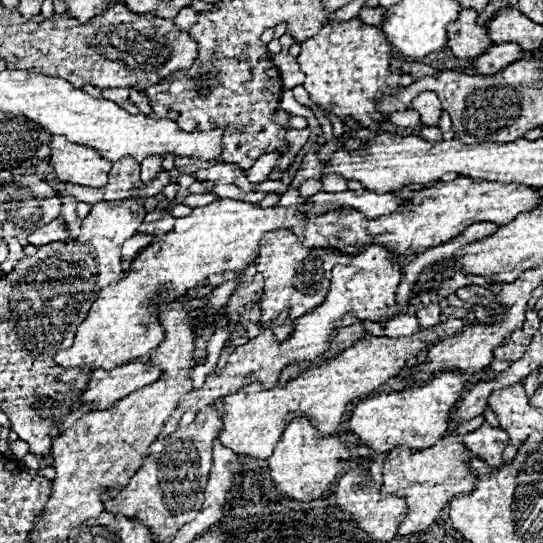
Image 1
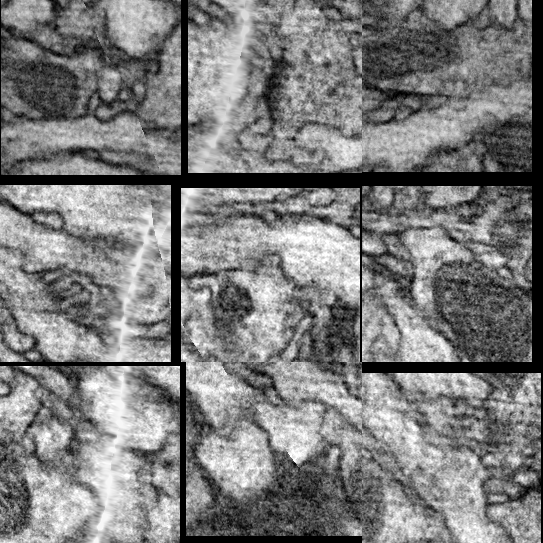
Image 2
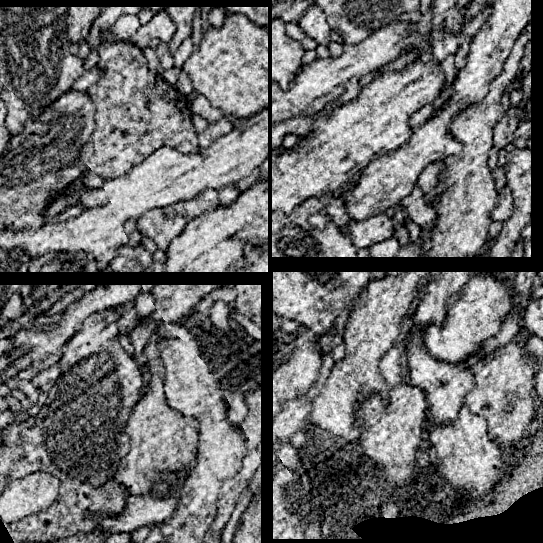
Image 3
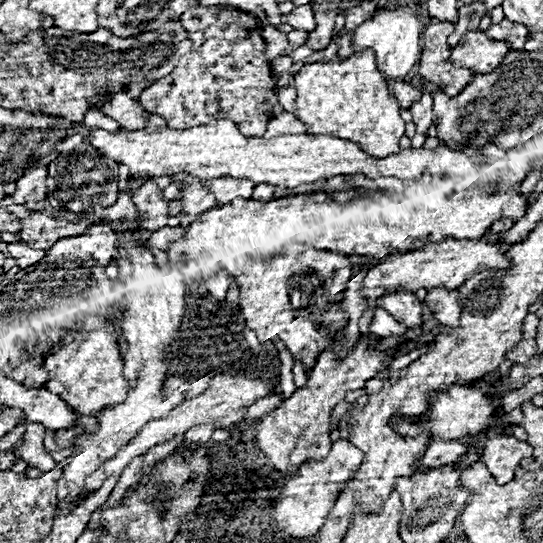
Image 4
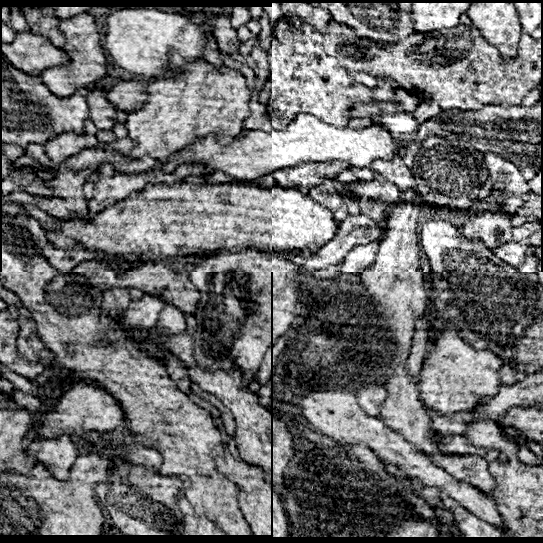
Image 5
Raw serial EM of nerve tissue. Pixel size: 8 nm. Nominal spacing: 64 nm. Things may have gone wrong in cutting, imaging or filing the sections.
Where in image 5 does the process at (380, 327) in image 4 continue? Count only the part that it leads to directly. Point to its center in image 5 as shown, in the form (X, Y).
(170, 318)

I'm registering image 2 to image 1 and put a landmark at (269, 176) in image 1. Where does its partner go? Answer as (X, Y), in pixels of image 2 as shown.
(273, 197)

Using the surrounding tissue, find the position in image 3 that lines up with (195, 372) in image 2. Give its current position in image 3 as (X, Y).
(385, 321)

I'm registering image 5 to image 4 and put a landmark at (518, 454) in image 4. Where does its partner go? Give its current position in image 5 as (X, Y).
(41, 448)

